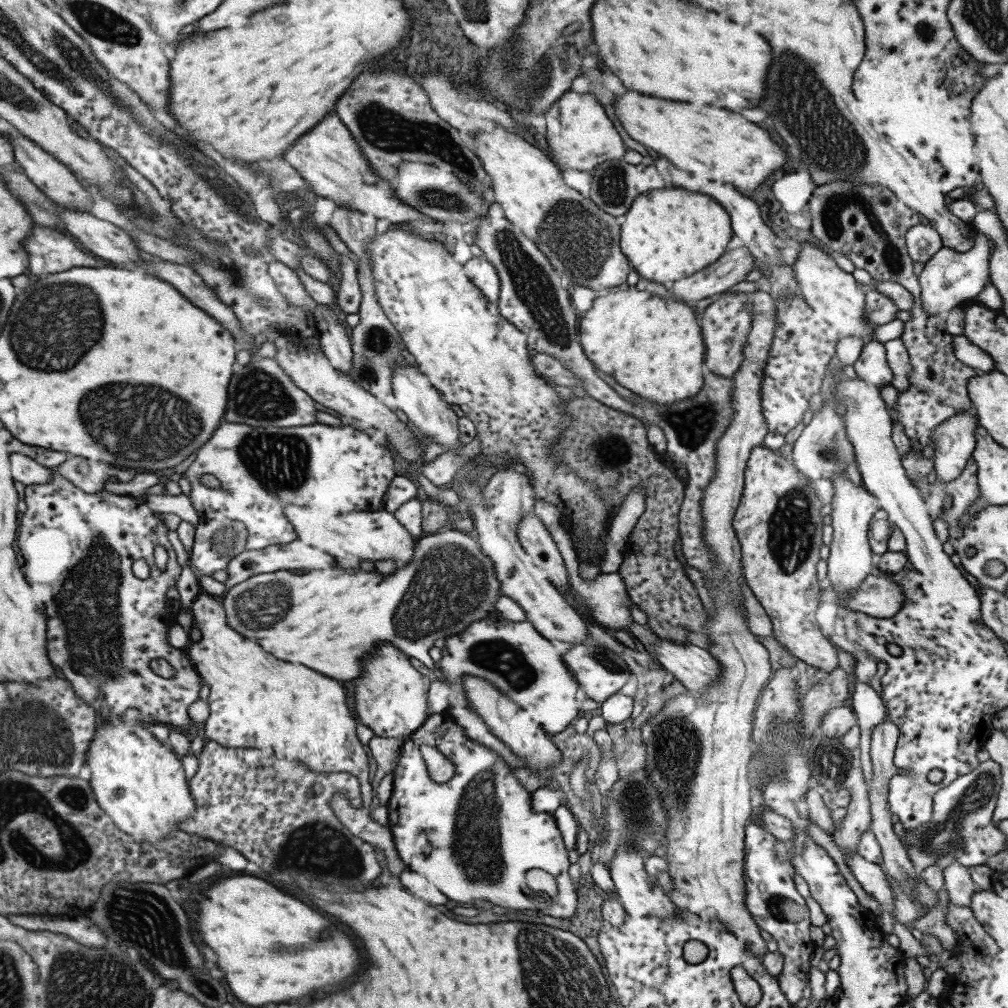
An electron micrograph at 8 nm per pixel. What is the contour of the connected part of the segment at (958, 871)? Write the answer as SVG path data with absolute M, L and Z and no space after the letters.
M958 861L951 862L943 870L943 879L949 902L956 906L969 907L977 887L971 879L968 867Z

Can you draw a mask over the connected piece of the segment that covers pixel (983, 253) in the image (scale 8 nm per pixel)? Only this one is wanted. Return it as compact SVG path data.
M981 236L974 247L962 252L950 247L942 247L925 262L925 267L919 276L921 288L921 308L928 315L945 316L962 301L975 300L989 281L989 258L992 243L988 237Z

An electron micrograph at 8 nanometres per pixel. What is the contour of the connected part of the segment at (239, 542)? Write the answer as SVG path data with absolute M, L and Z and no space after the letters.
M207 520L195 526L189 562L200 575L224 570L246 548L248 529L242 521Z

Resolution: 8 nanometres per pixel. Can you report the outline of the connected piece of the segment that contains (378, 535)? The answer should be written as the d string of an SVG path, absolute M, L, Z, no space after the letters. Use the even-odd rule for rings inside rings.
M287 504L283 513L297 532L297 538L312 548L327 552L337 559L340 567L360 569L360 560L392 559L398 567L407 565L415 555L415 538L385 510L376 512L347 512L326 515L316 509L297 504Z

